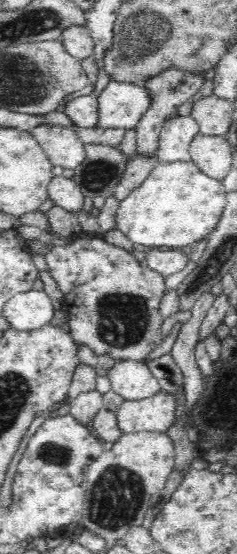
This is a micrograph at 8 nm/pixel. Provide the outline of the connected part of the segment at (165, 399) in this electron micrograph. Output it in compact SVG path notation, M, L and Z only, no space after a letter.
M165 390L155 395L132 400L123 400L113 411L117 428L123 434L138 431L166 432L175 421L175 411L180 404L179 397Z

